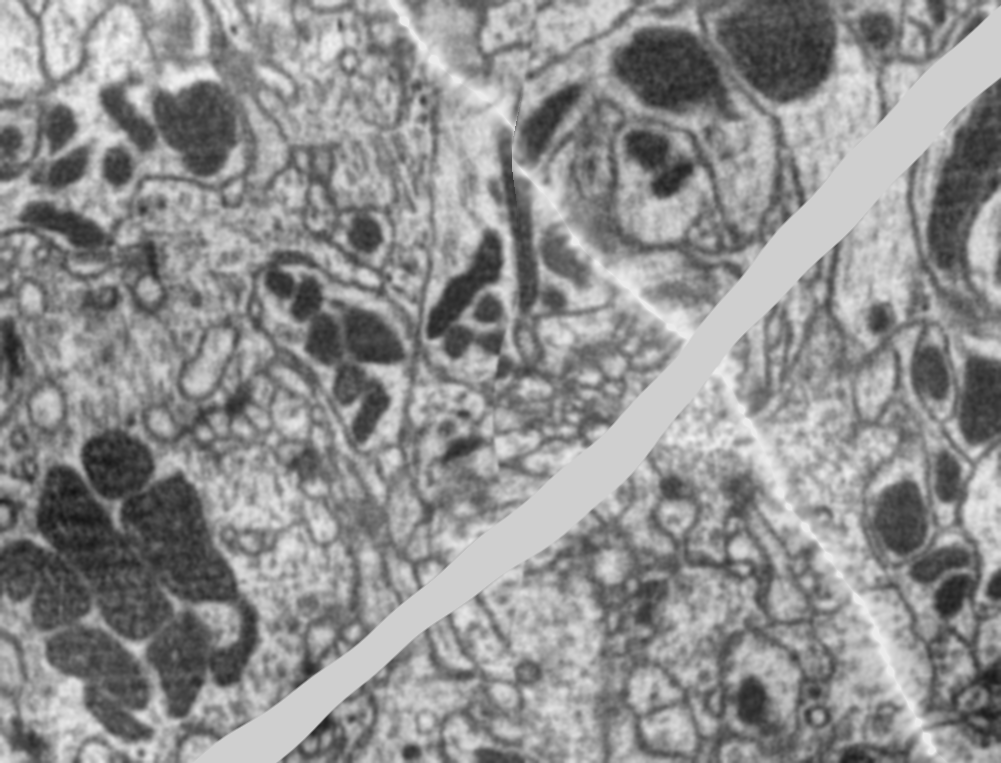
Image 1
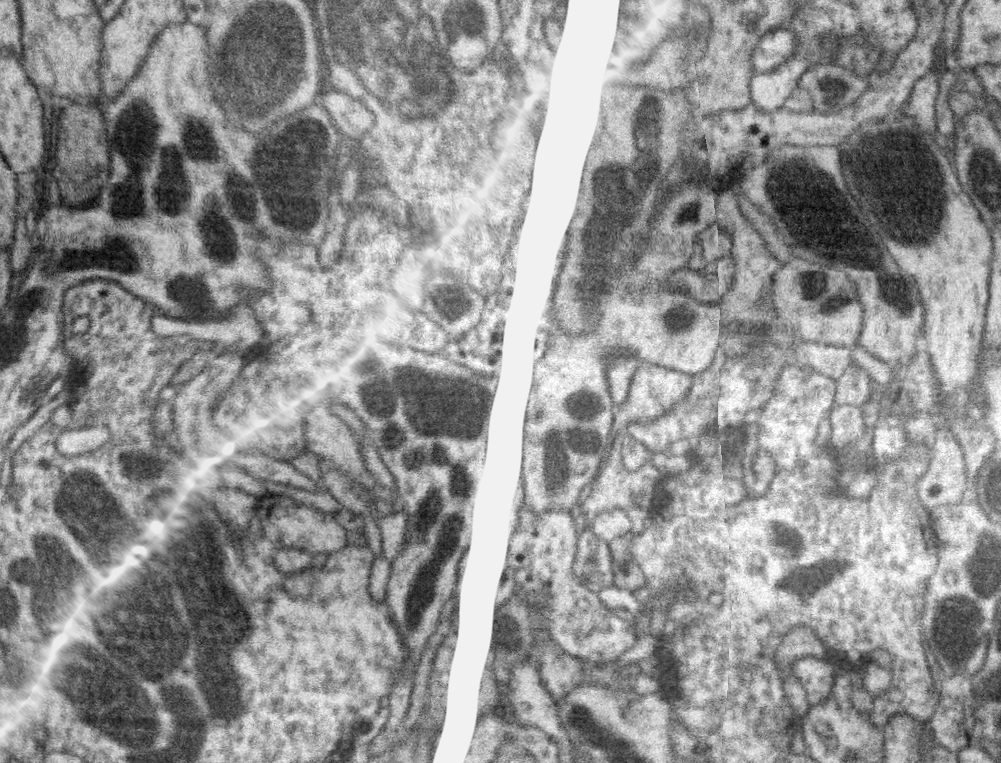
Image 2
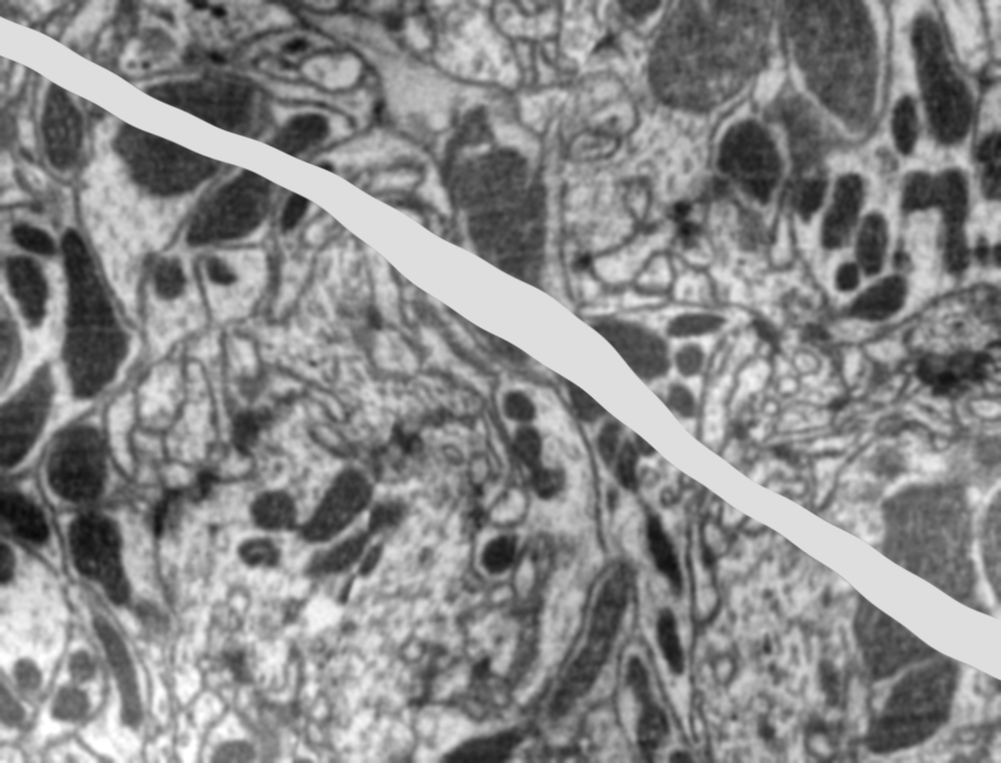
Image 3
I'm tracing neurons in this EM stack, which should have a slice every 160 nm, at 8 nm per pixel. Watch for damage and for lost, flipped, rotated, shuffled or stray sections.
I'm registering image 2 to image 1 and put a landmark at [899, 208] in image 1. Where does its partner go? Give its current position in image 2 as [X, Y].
[982, 348]

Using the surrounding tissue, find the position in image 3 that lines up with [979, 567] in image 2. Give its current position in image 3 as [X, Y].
[110, 551]

